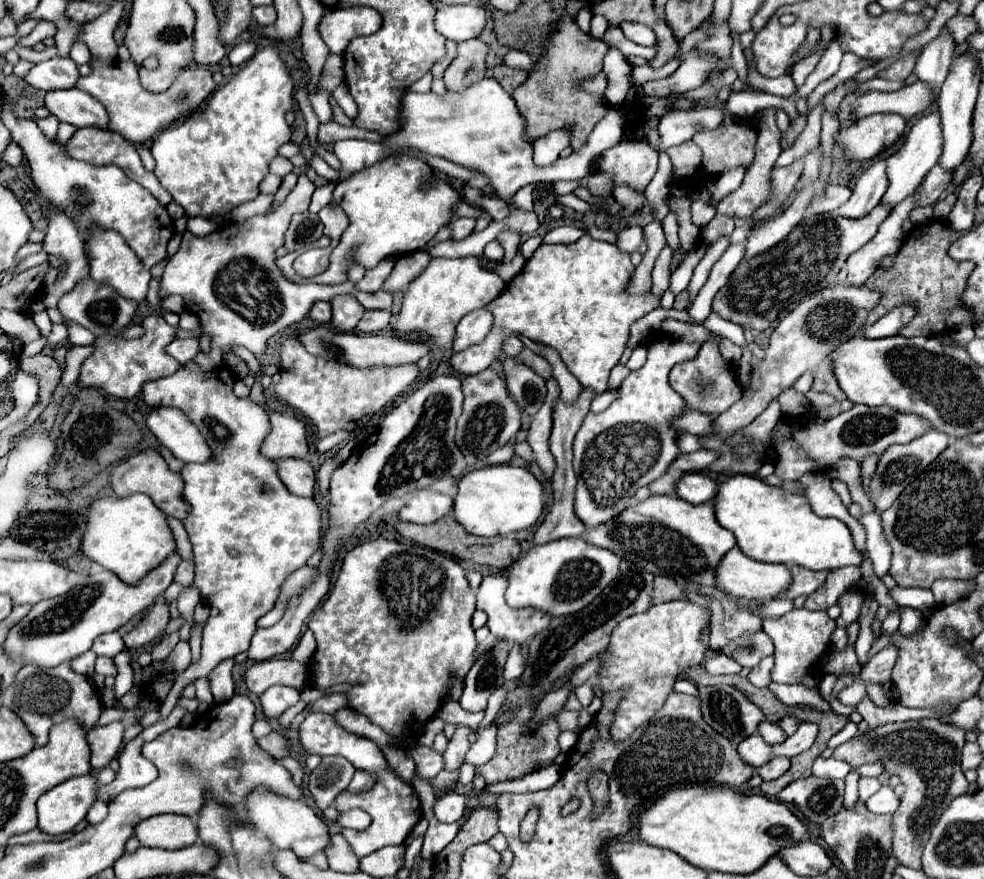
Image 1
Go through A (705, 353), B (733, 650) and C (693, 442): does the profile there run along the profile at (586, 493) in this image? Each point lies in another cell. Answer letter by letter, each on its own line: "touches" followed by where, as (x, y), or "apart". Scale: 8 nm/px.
A: touches (671, 385)
B: apart
C: touches (677, 443)

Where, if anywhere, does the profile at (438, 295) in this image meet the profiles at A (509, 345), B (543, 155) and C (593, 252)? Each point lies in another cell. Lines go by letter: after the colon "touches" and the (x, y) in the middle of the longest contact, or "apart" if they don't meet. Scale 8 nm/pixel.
A: apart
B: apart
C: touches (497, 295)

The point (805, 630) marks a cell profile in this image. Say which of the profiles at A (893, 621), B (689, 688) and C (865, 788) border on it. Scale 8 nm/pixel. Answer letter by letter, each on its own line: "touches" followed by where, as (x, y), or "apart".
A: apart
B: apart
C: apart

